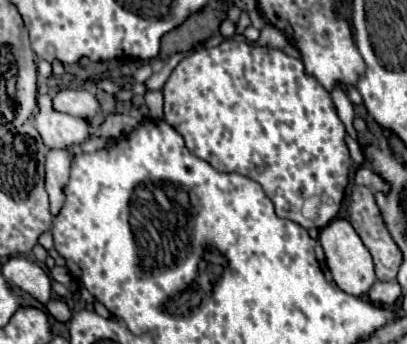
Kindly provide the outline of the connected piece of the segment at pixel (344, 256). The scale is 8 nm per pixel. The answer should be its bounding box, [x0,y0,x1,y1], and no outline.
[320,219,376,295]

